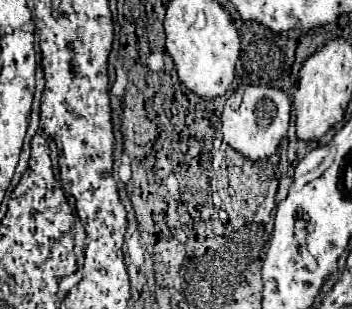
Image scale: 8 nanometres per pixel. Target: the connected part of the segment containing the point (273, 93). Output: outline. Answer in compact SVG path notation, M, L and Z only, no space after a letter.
M239 85L233 91L233 95L225 101L221 113L223 141L253 161L265 159L275 153L279 141L283 139L283 135L287 135L289 111L291 101L283 89L263 85Z

